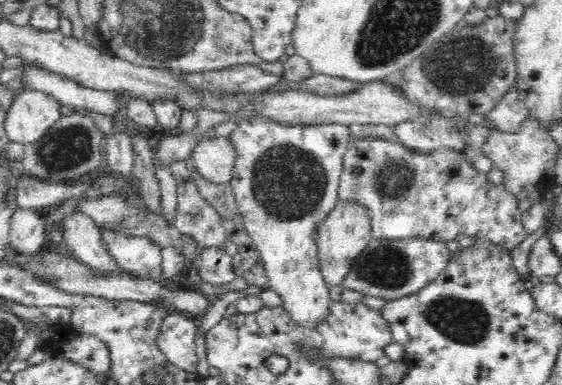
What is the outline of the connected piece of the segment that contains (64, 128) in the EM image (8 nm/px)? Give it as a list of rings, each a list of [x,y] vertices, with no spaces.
[[[76,111],[67,116],[62,116],[47,132],[34,143],[24,145],[21,162],[22,173],[33,176],[49,184],[72,183],[79,180],[86,173],[103,169],[104,155],[103,134],[94,125],[93,120],[84,112]]]

